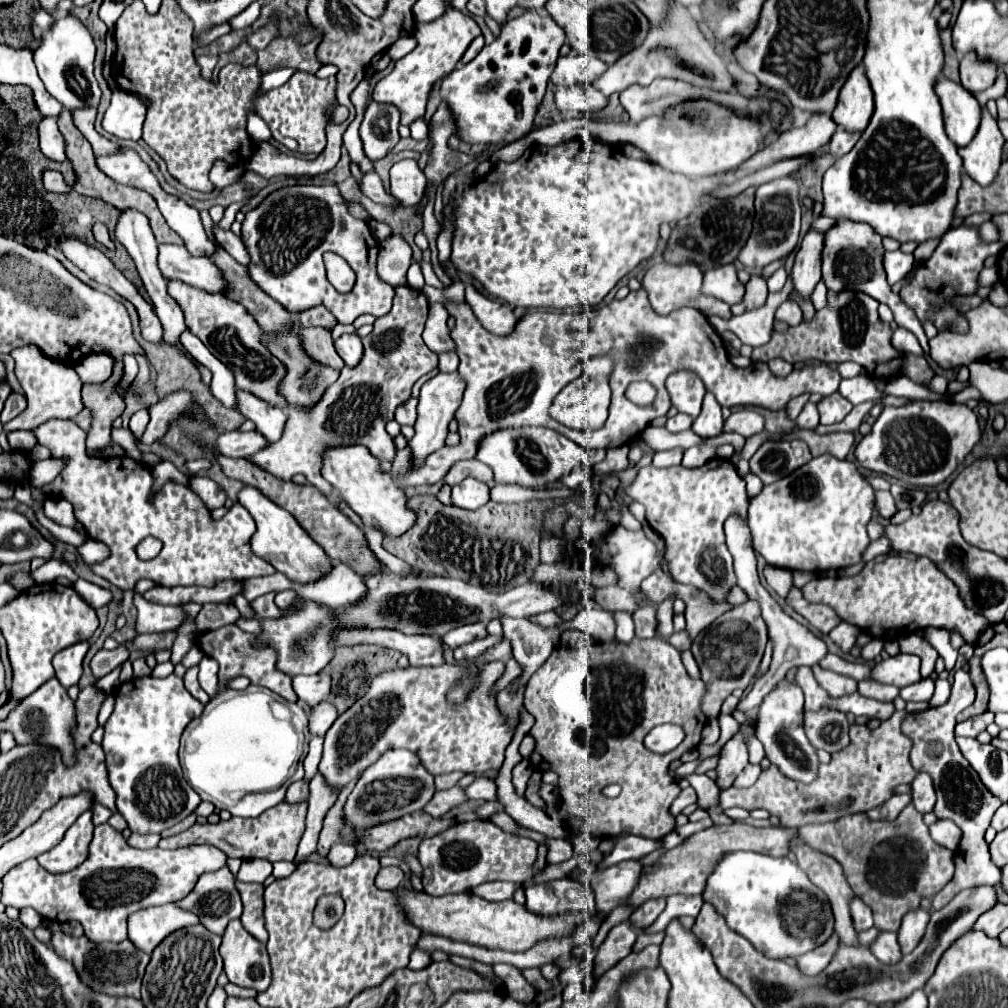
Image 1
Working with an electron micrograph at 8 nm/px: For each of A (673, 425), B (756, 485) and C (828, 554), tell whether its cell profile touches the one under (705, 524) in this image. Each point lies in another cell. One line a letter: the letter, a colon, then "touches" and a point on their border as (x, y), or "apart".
A: apart
B: touches (745, 488)
C: touches (748, 507)

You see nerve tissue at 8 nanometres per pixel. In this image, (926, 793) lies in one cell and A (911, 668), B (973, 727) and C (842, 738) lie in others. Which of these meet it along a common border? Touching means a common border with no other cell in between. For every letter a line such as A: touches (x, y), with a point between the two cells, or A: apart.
A: apart
B: apart
C: apart

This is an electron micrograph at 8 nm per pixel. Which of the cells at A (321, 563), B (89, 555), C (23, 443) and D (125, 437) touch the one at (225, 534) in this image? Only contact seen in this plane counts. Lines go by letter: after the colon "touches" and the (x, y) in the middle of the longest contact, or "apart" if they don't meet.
A: touches (253, 534)
B: touches (105, 545)
C: touches (35, 437)
D: touches (133, 459)

